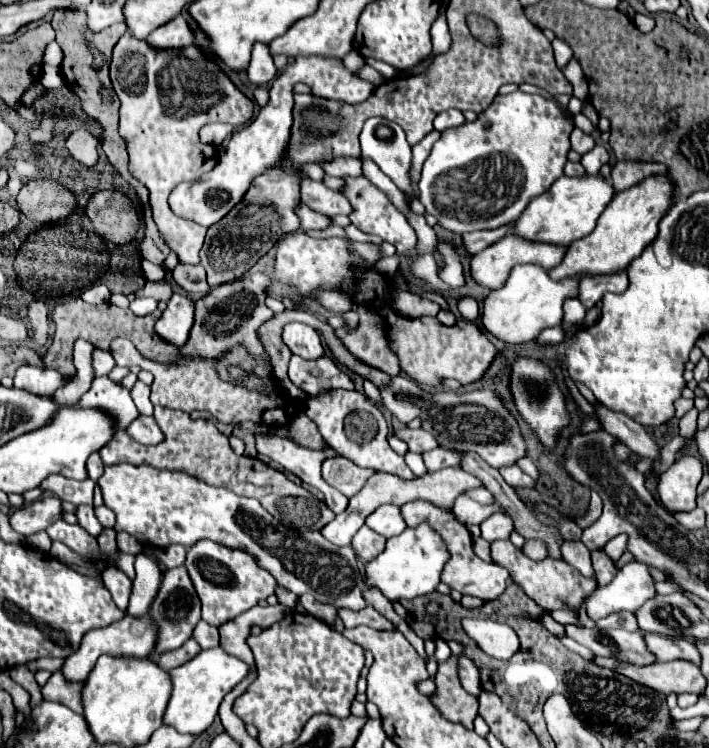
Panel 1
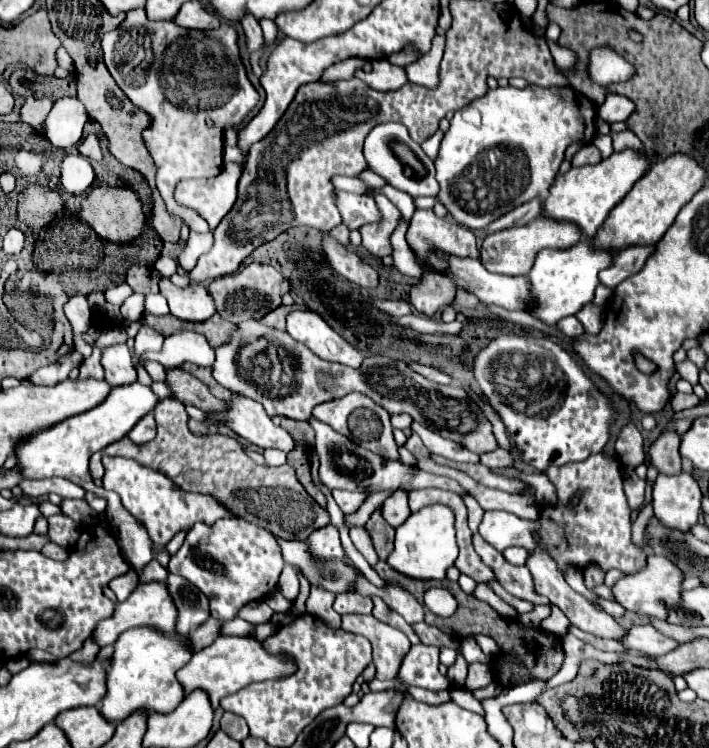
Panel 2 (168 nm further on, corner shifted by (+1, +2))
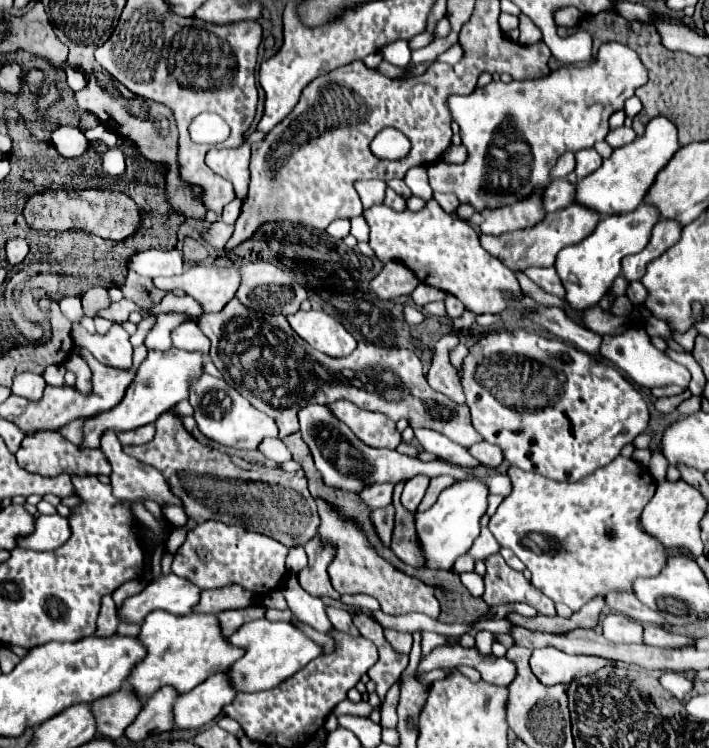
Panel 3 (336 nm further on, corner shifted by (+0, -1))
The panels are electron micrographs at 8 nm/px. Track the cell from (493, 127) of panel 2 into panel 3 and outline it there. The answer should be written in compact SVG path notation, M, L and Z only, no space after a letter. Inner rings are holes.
M603 43L599 53L589 65L565 65L557 71L551 71L549 77L529 79L529 81L491 81L487 87L477 87L471 95L451 95L449 111L453 121L459 123L461 143L467 147L467 161L461 165L429 165L429 185L433 191L451 193L455 189L457 177L455 173L467 173L467 203L481 213L483 209L499 209L505 205L513 205L521 199L531 197L537 191L545 191L551 183L551 167L557 163L561 153L579 149L589 149L599 141L605 141L609 133L609 117L623 109L625 99L629 99L637 87L647 81L647 71L641 59L633 49L621 43ZM497 133L503 133L505 139L493 139Z

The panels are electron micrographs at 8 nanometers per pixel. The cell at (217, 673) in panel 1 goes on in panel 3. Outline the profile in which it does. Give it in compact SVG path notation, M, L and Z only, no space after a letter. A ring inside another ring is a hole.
M257 619L245 623L229 637L229 643L245 649L245 655L239 661L235 661L227 673L237 693L273 689L283 681L287 681L289 677L293 677L297 671L301 671L311 659L315 659L321 653L321 647L317 647L309 637L305 637L297 627L293 627L287 621L271 623L267 619Z

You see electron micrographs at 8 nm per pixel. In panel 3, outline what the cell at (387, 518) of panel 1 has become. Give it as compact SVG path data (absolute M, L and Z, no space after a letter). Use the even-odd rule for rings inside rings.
M417 475L413 477L409 483L405 483L405 489L401 493L401 505L407 509L407 511L415 511L417 509L417 503L423 499L425 495L425 489L429 485L429 479L425 479L423 475Z

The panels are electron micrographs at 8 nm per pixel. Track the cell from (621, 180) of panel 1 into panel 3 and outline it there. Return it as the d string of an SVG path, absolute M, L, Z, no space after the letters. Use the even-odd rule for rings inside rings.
M619 127L619 129L609 131L609 135L607 135L605 141L607 141L613 149L617 149L617 147L623 147L623 145L631 143L635 137L637 137L637 135L635 135L633 129L629 129L629 127Z

